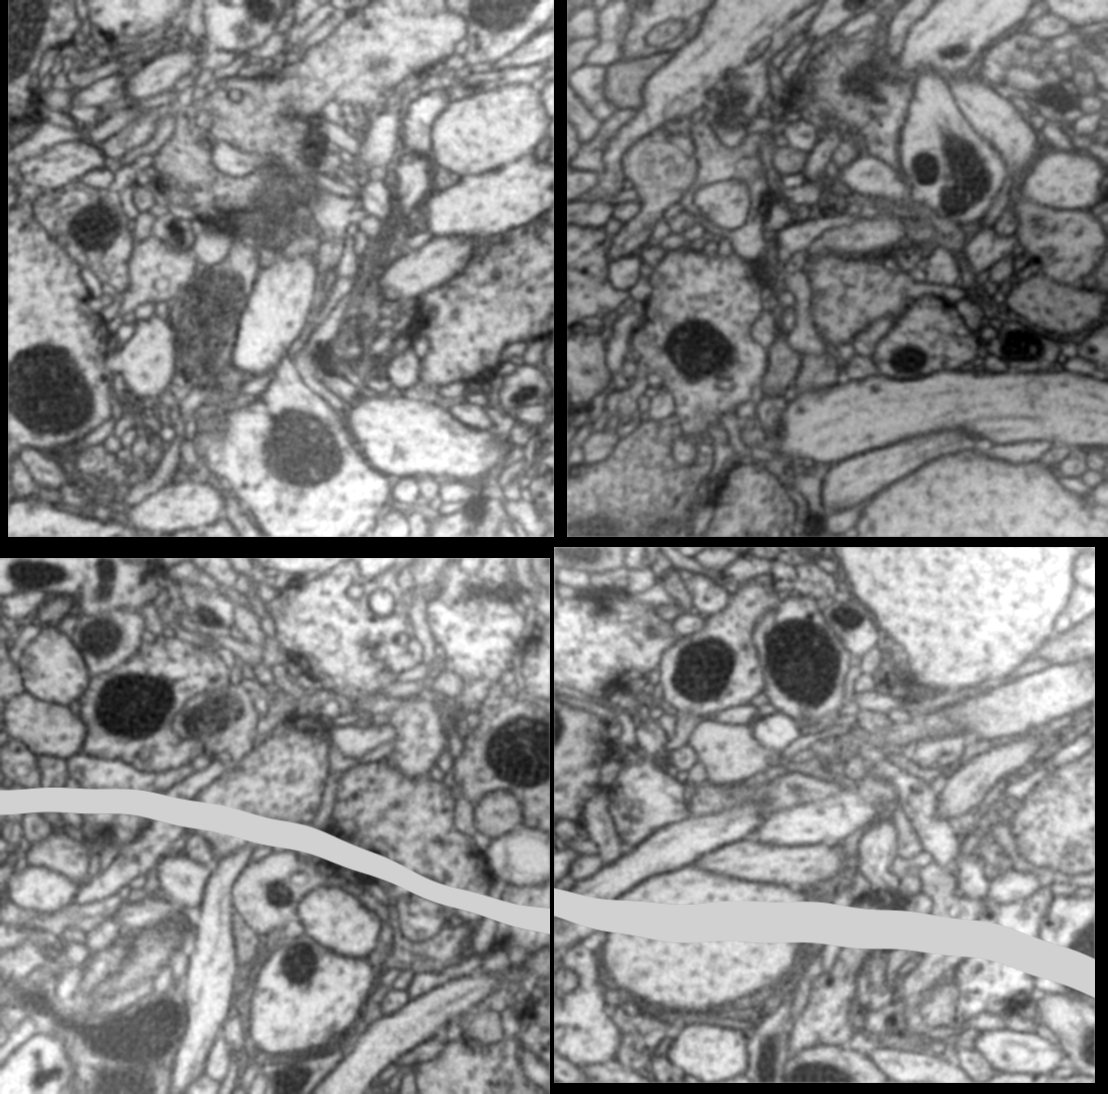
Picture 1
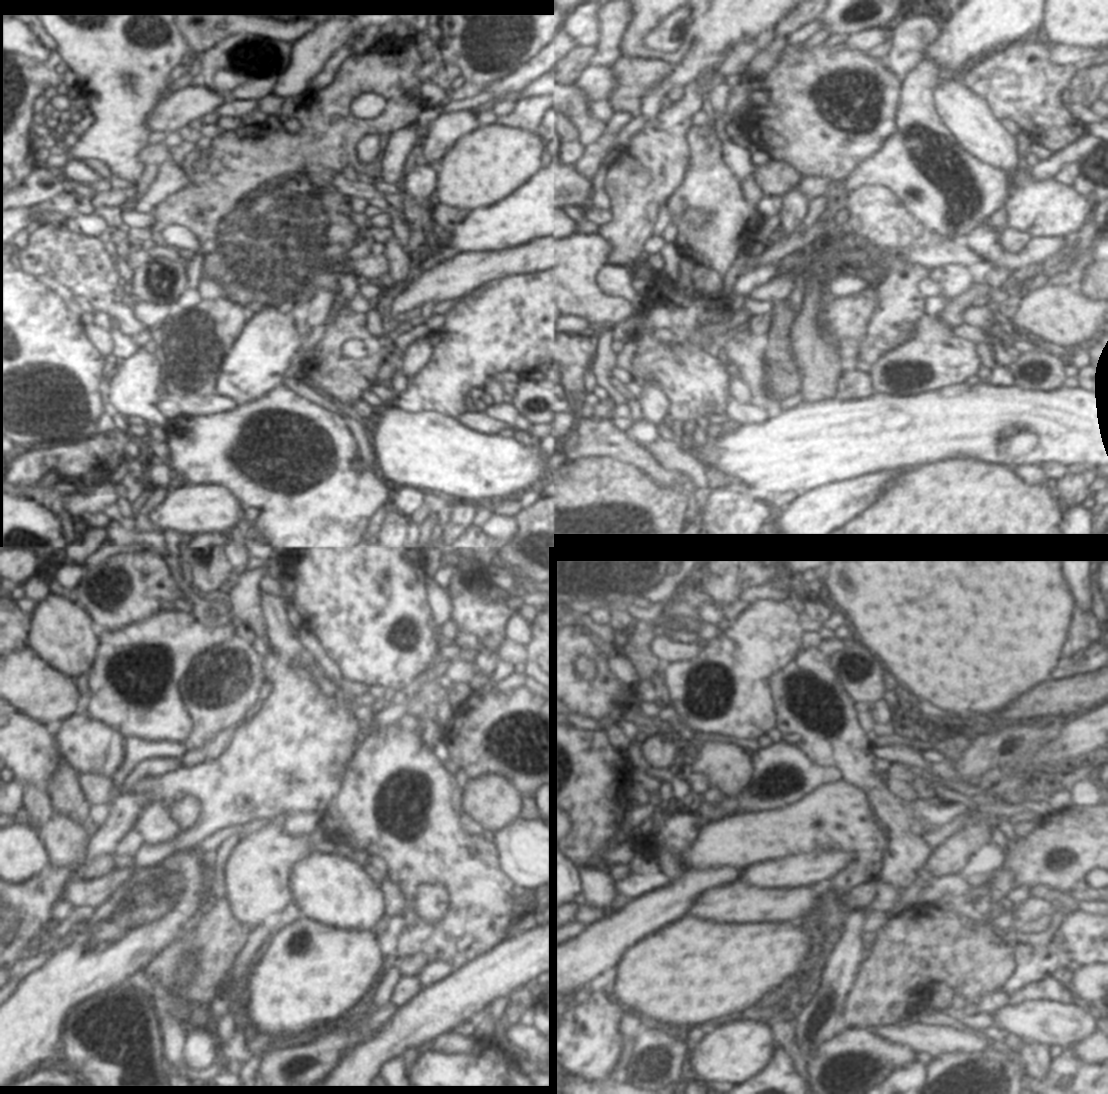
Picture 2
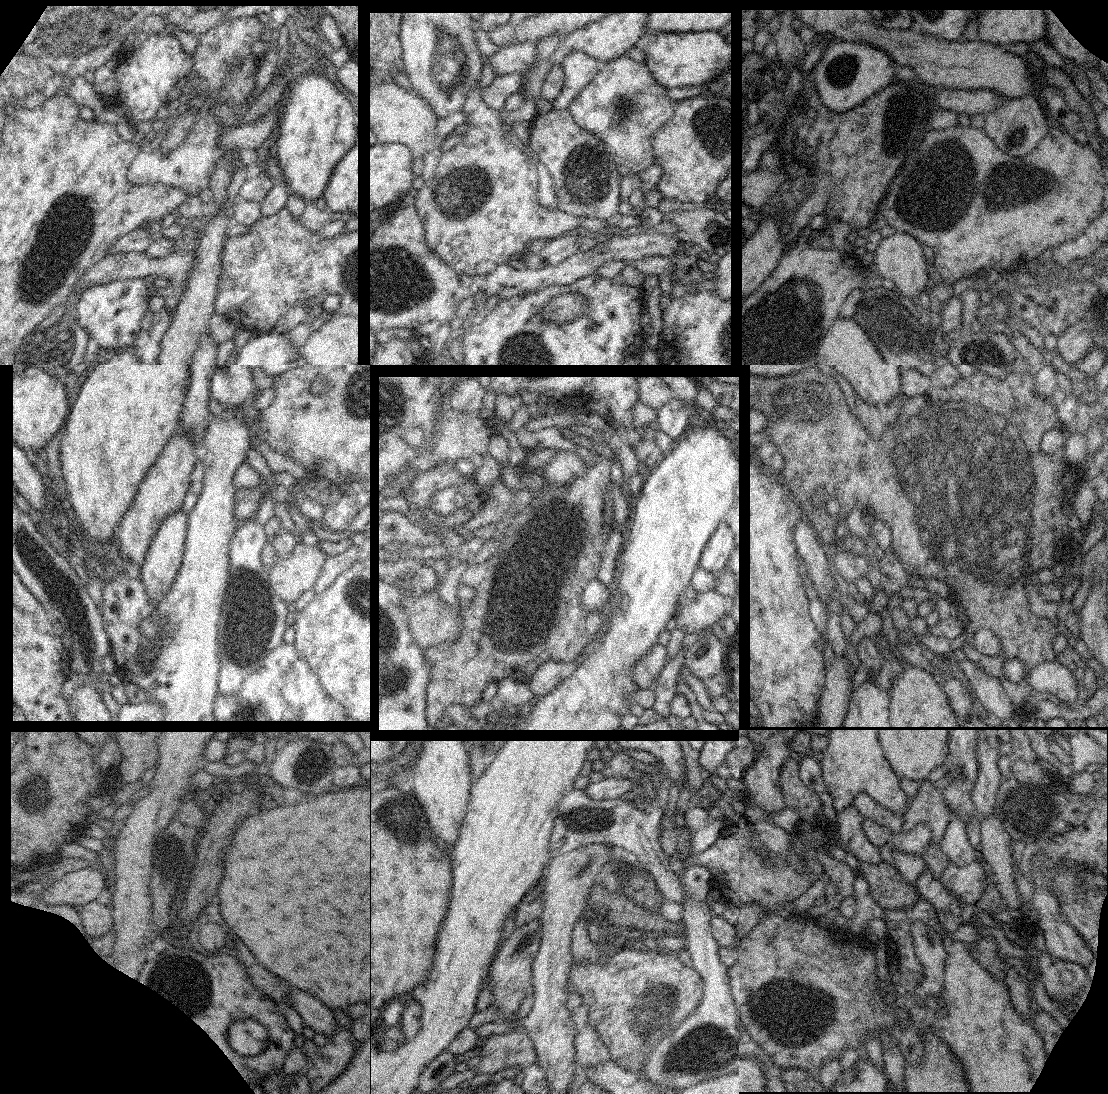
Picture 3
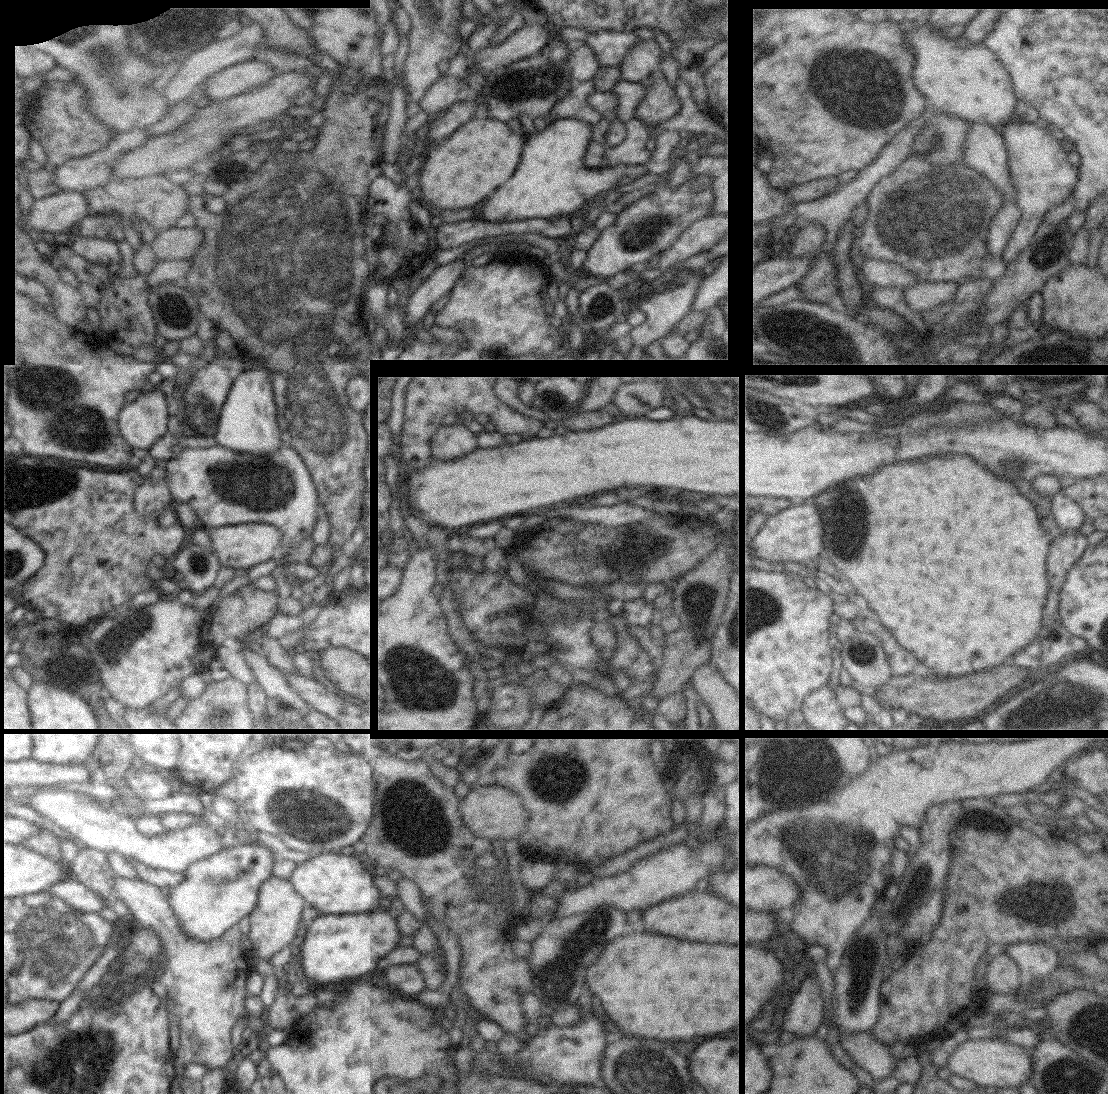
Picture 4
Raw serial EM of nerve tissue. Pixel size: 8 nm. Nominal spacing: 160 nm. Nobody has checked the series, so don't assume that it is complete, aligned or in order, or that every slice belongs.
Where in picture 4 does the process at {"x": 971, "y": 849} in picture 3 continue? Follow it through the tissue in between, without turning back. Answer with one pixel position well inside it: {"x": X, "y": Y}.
{"x": 583, "y": 64}

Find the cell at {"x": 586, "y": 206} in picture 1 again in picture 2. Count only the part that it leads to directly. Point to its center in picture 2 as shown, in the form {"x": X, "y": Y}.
{"x": 459, "y": 277}

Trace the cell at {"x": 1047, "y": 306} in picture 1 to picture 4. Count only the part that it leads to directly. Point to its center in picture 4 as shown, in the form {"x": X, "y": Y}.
{"x": 1081, "y": 300}

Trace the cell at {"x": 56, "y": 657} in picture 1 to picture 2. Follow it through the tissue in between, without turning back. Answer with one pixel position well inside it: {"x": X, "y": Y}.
{"x": 60, "y": 631}

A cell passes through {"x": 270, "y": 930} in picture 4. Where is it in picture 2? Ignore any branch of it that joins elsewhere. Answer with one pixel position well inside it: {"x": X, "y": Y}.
{"x": 258, "y": 879}

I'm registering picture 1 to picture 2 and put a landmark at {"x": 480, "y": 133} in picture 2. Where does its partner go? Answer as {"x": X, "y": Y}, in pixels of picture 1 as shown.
{"x": 481, "y": 98}

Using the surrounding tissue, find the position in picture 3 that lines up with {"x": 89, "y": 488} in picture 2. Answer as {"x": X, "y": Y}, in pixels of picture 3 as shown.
{"x": 838, "y": 170}

